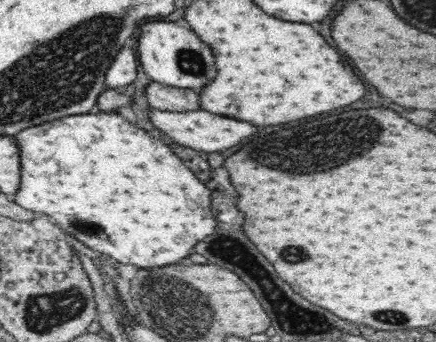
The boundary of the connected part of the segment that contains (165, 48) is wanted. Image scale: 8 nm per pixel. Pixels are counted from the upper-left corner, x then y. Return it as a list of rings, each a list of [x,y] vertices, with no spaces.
[[[153,20],[141,24],[138,42],[139,63],[154,82],[199,91],[217,75],[211,49],[193,30],[177,25],[176,22]]]

